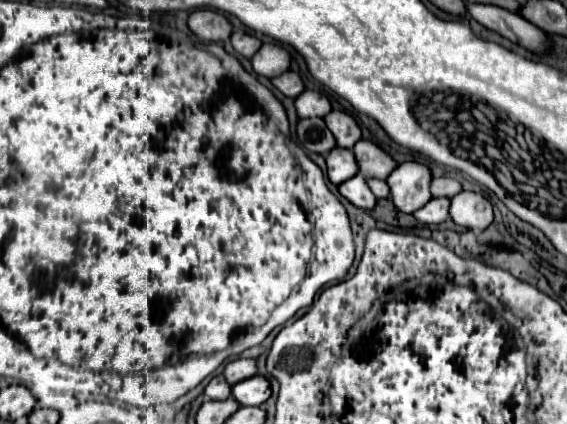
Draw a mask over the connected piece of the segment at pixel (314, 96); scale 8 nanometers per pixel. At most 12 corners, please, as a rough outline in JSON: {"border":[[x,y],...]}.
{"border":[[304,90],[296,98],[300,118],[326,116],[330,102],[316,90]]}

